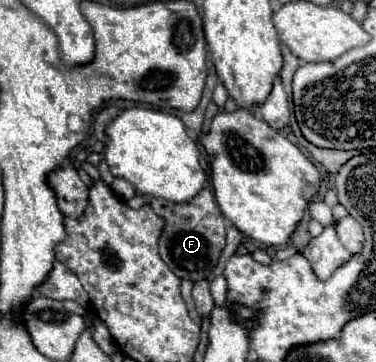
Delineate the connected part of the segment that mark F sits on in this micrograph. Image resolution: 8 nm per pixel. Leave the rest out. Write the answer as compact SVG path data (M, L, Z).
M209 187L201 189L193 199L185 203L173 203L161 197L153 197L151 203L153 211L161 215L165 221L163 233L159 237L159 255L165 265L179 277L191 283L211 279L213 269L219 261L219 255L225 247L225 217L215 203L215 197Z

